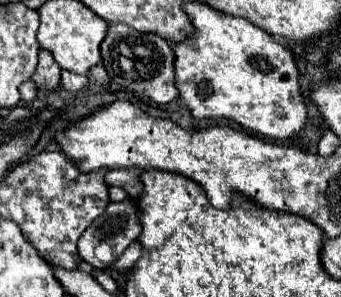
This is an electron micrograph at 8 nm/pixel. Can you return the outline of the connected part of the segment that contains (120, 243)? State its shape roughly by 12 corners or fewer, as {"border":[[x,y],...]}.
{"border":[[128,197],[110,203],[78,239],[96,269],[94,247],[106,241],[114,259],[140,237],[140,209]]}

